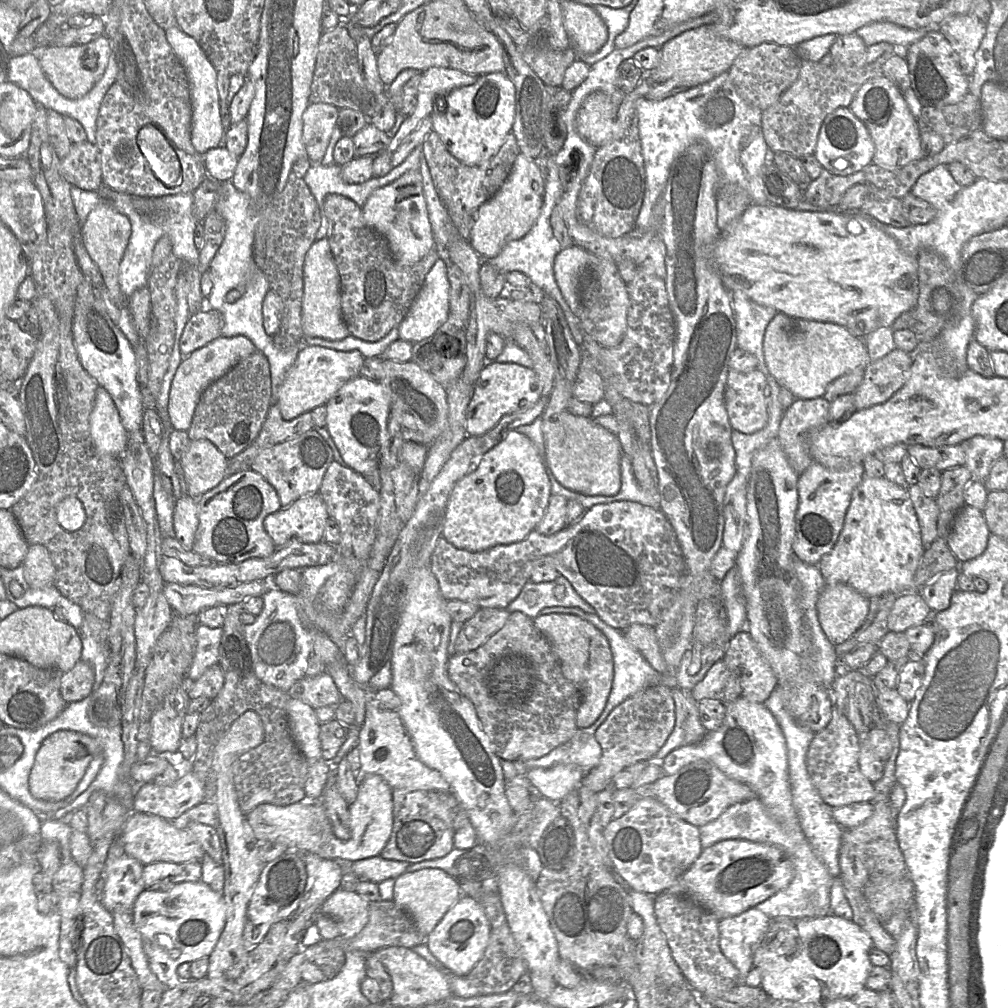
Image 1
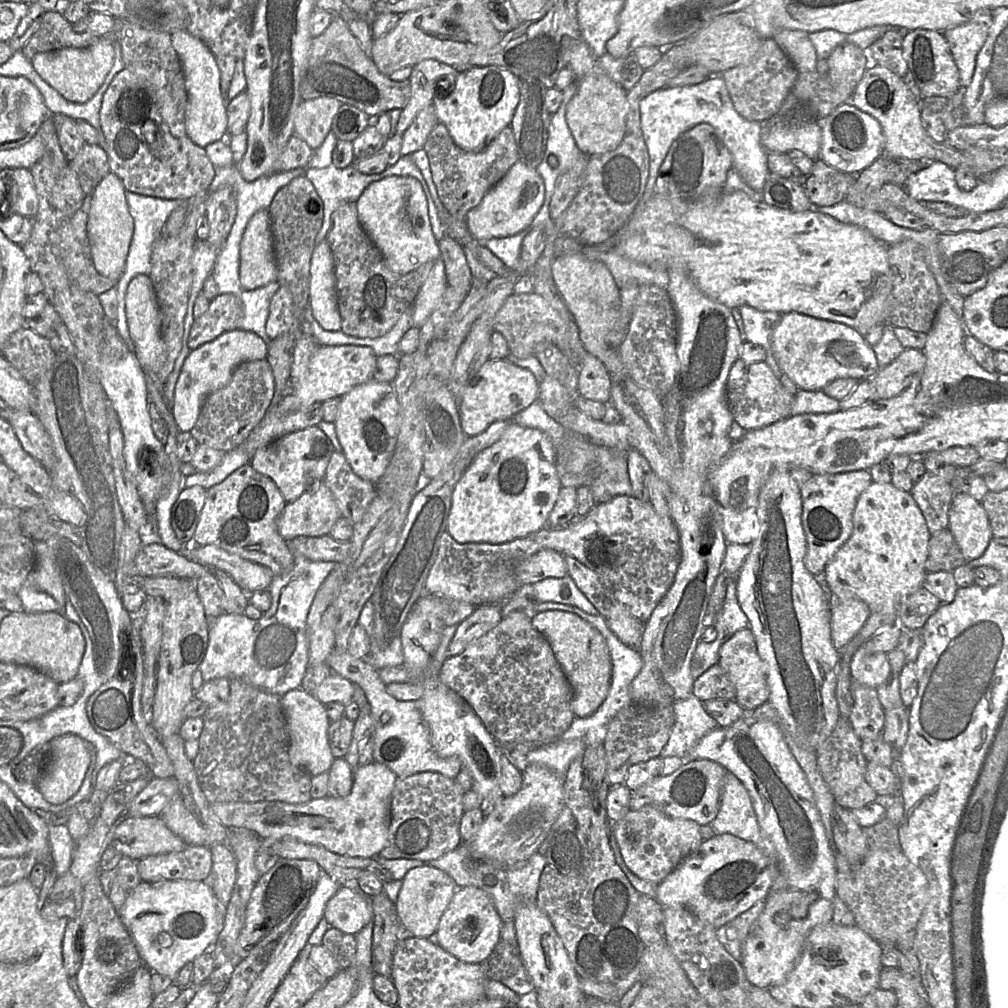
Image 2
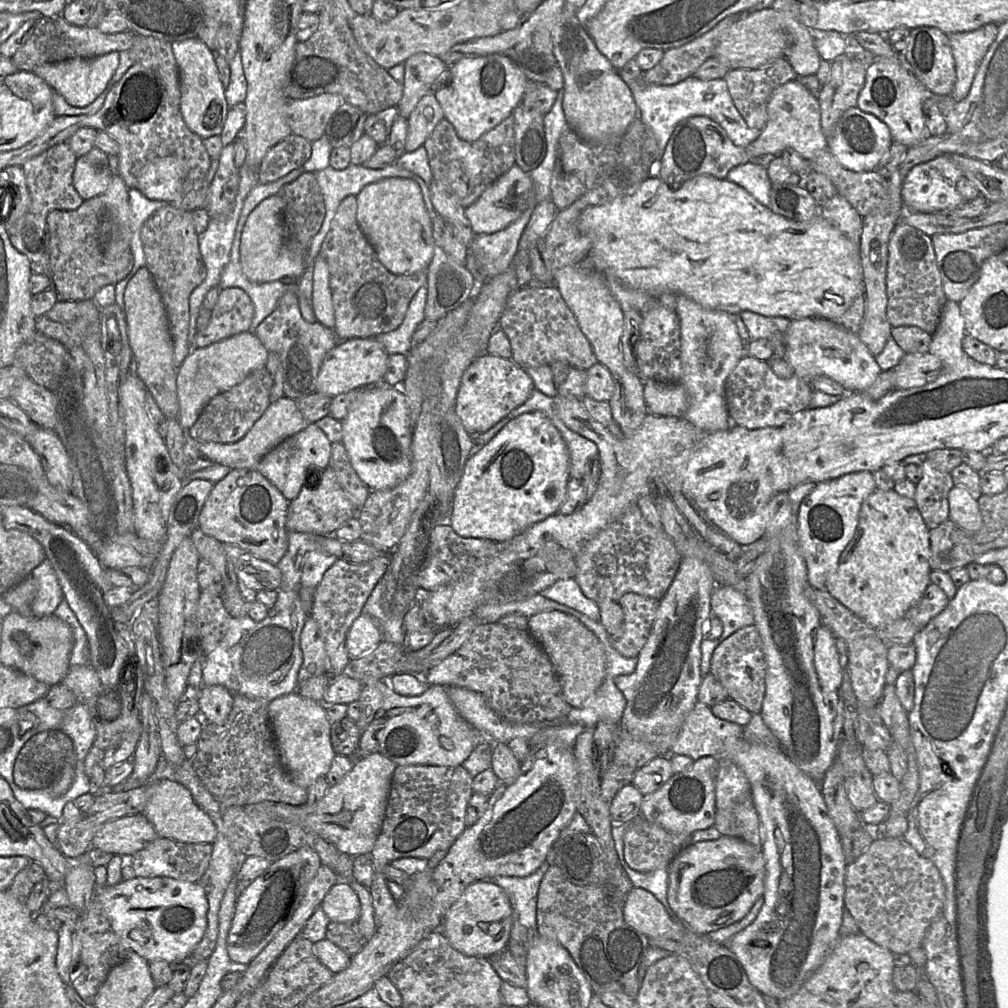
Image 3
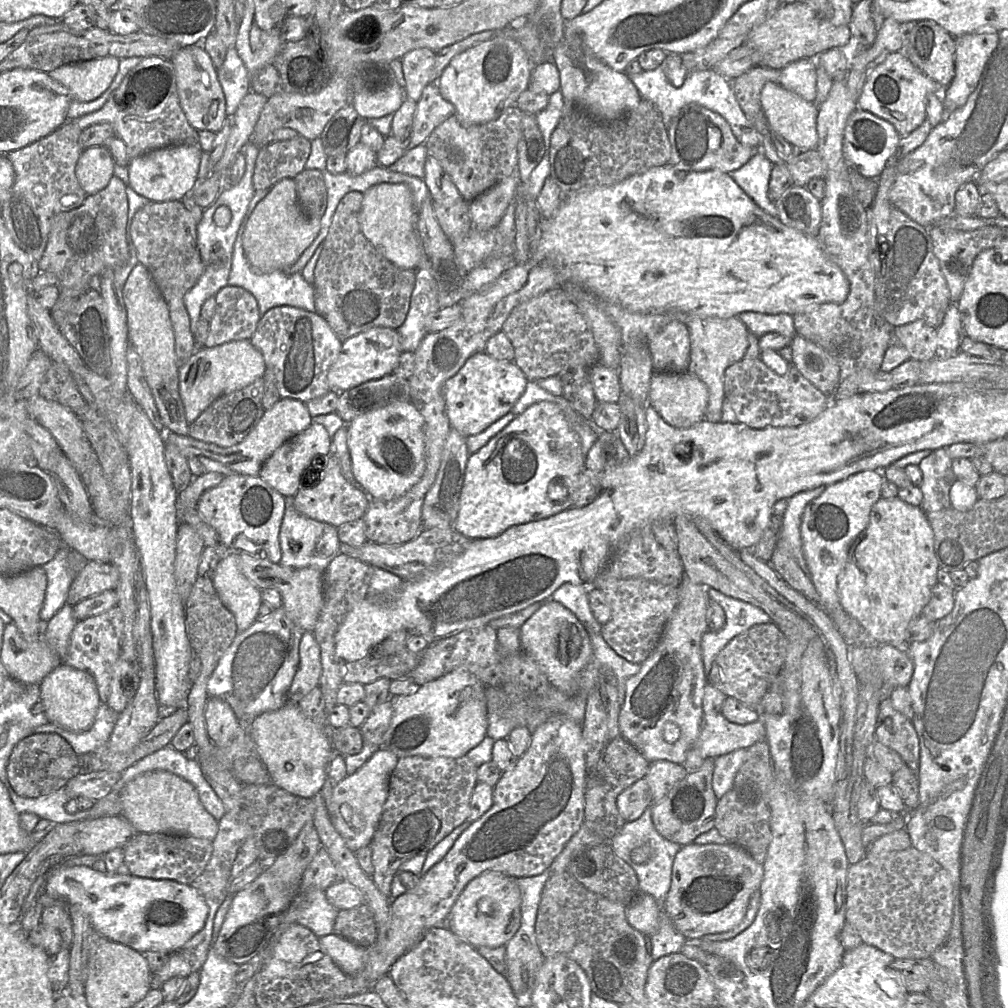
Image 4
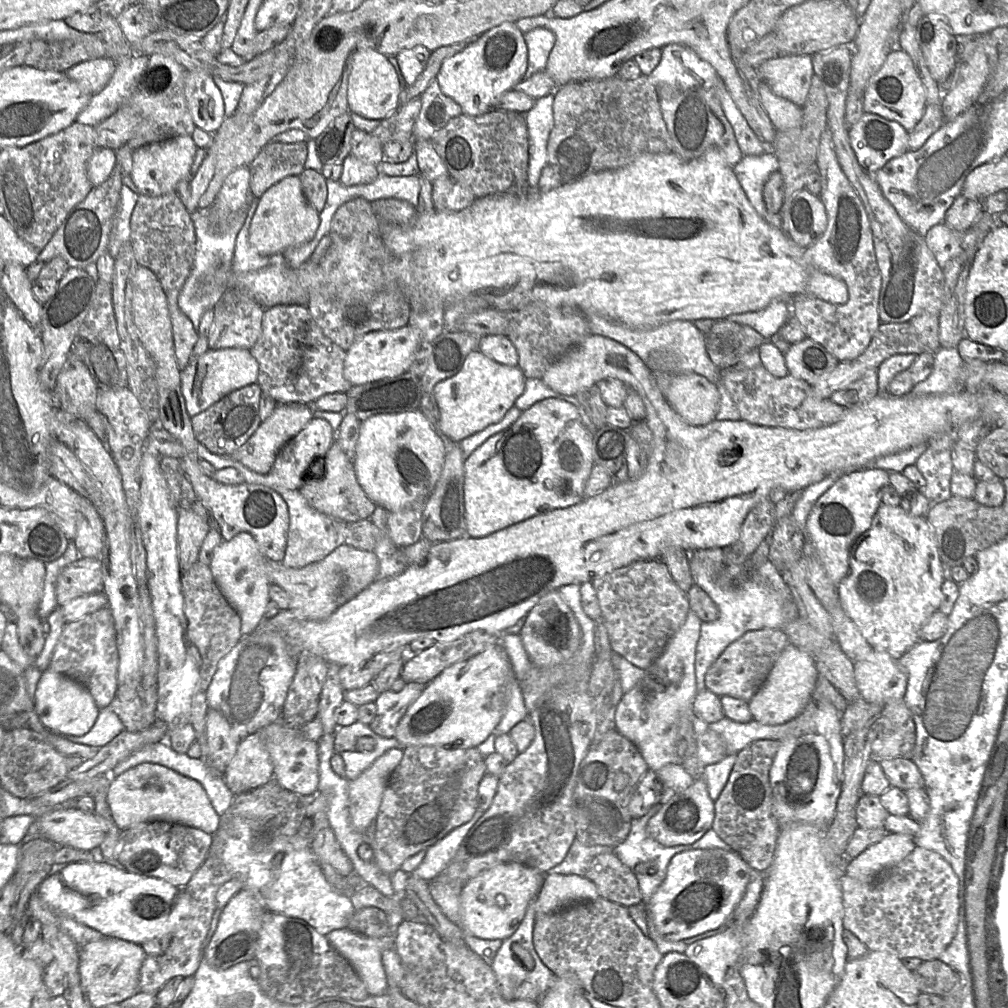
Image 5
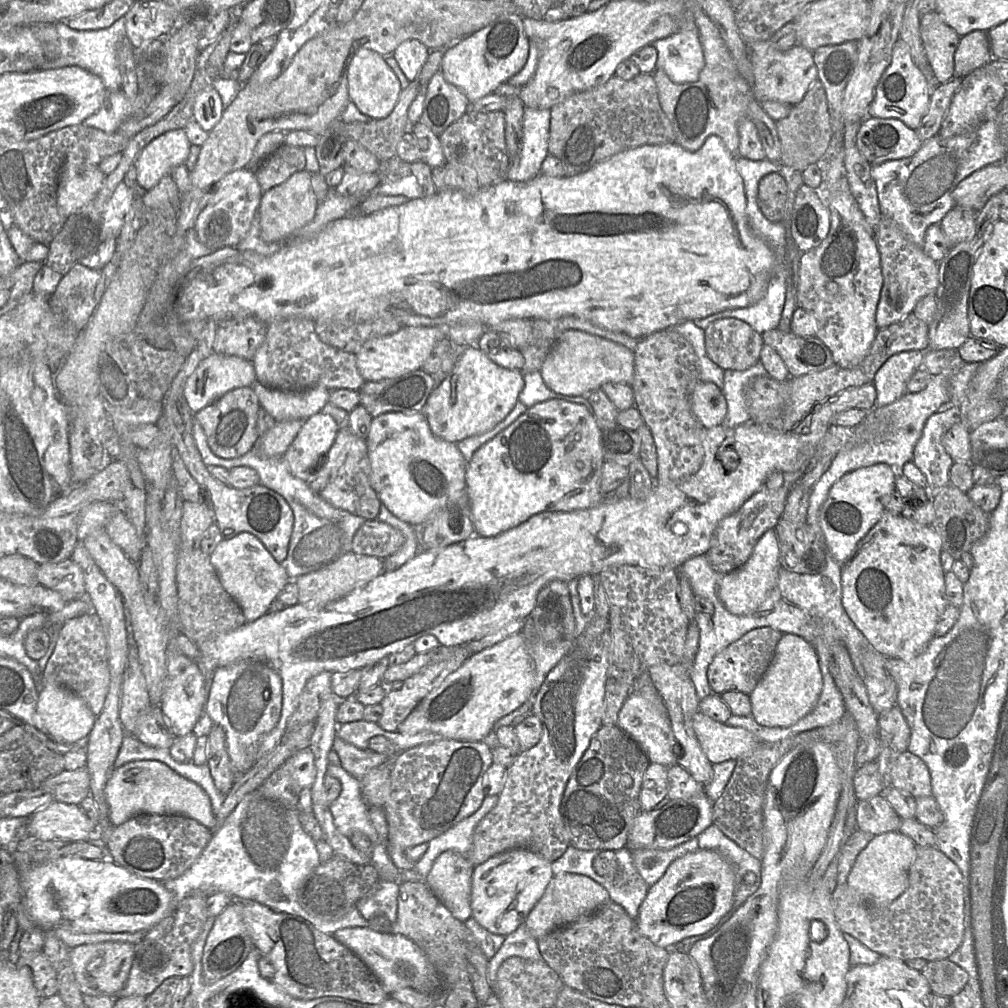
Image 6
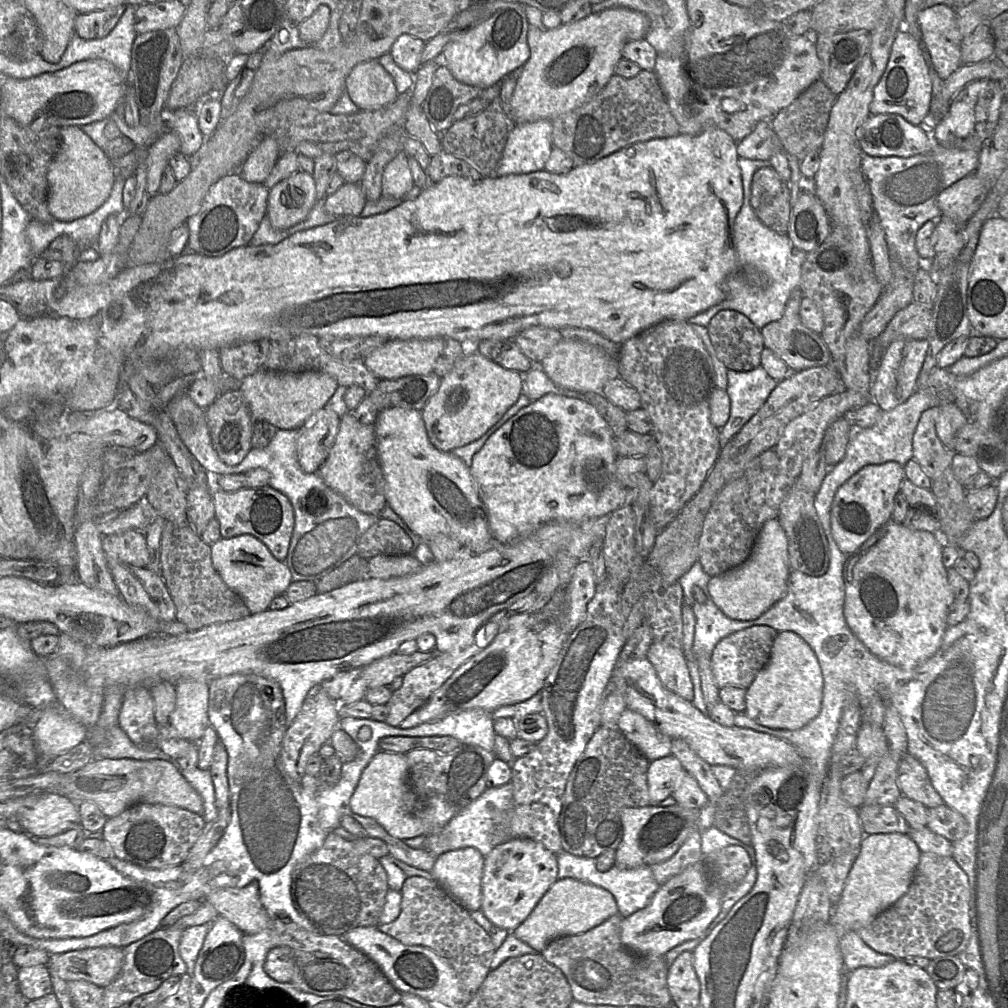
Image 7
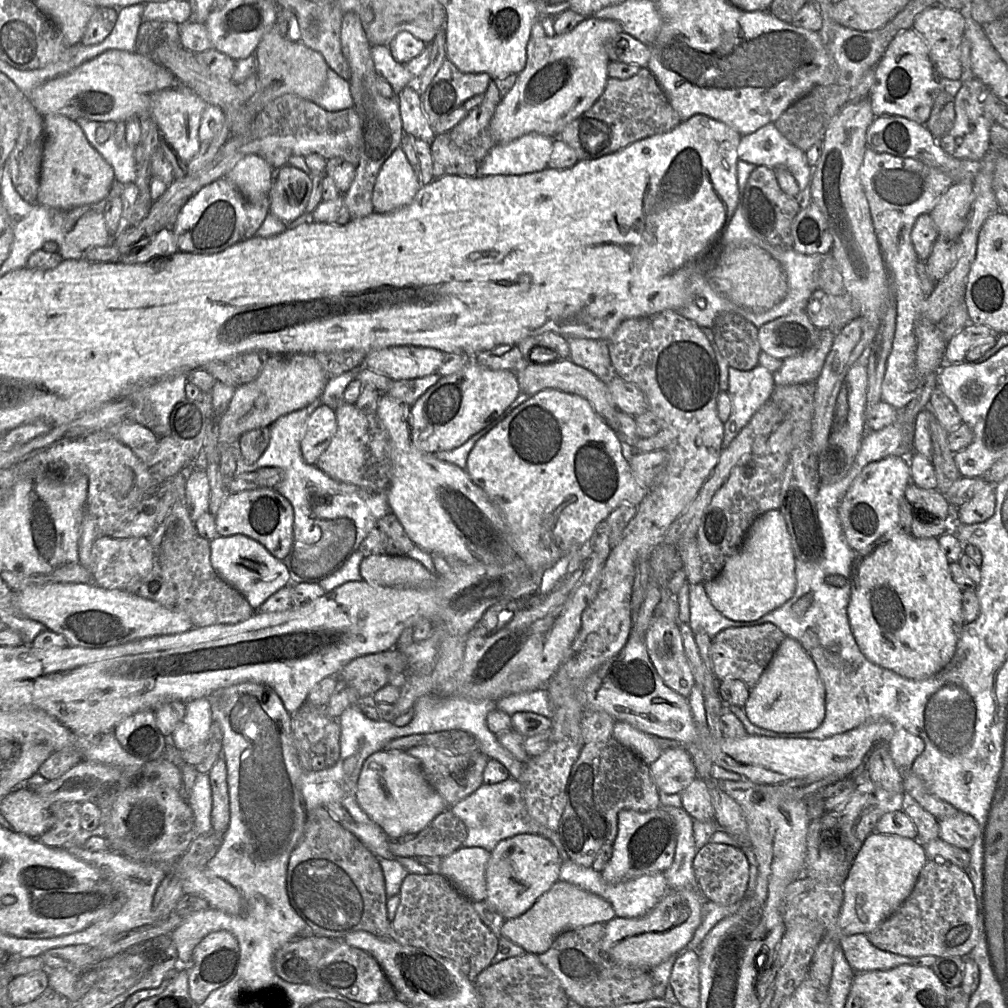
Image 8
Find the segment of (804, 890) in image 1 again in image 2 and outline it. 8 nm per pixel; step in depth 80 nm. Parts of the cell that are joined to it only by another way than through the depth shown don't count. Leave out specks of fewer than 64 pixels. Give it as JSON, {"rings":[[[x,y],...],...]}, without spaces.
{"rings":[[[730,771],[723,779],[719,812],[710,826],[715,836],[734,835],[758,845],[767,856],[774,858],[773,846],[761,832],[747,788]]]}

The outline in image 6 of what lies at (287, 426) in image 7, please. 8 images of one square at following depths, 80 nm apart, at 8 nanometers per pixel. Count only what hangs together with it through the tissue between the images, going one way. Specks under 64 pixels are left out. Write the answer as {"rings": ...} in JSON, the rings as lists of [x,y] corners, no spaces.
{"rings":[[[258,381],[250,387],[259,400],[260,408],[267,411],[276,422],[307,420],[321,412],[331,392],[322,386],[299,391],[278,390],[265,387]]]}

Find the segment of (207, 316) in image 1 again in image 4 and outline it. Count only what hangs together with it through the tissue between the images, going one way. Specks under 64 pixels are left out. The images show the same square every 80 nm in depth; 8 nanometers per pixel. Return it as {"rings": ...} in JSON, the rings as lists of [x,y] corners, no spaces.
{"rings":[[[227,285],[216,294],[215,311],[204,347],[249,340],[259,321],[260,312],[254,296],[244,288]]]}

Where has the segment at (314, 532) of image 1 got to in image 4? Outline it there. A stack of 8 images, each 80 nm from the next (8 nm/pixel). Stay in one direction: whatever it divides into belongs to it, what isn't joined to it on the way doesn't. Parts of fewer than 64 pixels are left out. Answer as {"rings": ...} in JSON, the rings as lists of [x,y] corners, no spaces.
{"rings":[[[332,454],[325,459],[324,471],[318,470],[293,497],[294,508],[302,515],[335,527],[360,519],[368,509],[371,498],[357,484],[347,481]]]}

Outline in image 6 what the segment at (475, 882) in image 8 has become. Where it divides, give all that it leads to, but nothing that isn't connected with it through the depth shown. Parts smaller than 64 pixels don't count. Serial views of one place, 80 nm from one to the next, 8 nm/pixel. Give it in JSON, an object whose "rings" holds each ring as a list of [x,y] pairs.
{"rings":[[[443,852],[435,860],[425,882],[451,912],[465,922],[471,916],[471,880],[475,866],[467,855]]]}

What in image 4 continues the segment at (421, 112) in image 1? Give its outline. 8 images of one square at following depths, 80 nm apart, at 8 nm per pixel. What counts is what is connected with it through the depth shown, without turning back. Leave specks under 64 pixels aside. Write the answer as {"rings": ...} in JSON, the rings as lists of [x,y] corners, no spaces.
{"rings":[[[419,48],[408,52],[400,59],[405,78],[406,99],[417,102],[424,88],[435,80],[435,57],[434,51]]]}

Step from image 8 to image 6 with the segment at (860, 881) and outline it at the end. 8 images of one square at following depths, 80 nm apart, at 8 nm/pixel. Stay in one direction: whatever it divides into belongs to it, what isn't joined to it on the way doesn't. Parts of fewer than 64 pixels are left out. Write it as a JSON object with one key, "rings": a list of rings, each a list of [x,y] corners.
{"rings":[[[899,831],[875,835],[857,856],[846,883],[863,902],[877,908],[886,907],[907,889],[908,874],[915,857],[916,844]]]}

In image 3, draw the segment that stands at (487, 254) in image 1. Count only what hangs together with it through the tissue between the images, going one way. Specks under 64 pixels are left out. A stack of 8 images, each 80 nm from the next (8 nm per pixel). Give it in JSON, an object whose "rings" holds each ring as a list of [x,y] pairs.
{"rings":[[[514,164],[492,183],[470,206],[465,214],[475,234],[492,234],[501,231],[520,218],[527,208],[534,208],[534,184],[530,175]]]}

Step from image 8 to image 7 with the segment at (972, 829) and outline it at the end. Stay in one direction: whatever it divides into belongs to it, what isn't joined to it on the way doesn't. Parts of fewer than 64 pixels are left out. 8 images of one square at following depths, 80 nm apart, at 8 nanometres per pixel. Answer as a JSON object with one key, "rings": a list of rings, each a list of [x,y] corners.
{"rings":[[[946,804],[928,808],[926,826],[934,833],[945,837],[951,842],[961,839],[968,828],[964,816]]]}

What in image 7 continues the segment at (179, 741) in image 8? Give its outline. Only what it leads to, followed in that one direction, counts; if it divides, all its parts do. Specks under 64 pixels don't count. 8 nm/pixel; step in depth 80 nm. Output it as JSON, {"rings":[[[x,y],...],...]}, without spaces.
{"rings":[[[183,680],[175,684],[176,706],[170,714],[169,724],[187,741],[198,743],[209,724],[208,683]]]}

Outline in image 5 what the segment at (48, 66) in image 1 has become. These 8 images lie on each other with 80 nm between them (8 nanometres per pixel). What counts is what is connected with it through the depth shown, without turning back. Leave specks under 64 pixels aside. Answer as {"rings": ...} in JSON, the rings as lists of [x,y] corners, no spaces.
{"rings":[[[112,58],[86,60],[65,71],[66,75],[79,86],[94,95],[99,93],[111,80],[116,70],[116,61]]]}

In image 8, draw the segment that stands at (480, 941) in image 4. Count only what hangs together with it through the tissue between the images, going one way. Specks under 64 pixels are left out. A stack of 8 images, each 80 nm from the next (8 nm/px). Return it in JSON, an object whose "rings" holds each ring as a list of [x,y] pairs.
{"rings":[[[524,833],[502,840],[491,852],[486,866],[485,901],[505,920],[516,918],[529,910],[559,880],[561,864],[562,859],[557,848],[542,835]]]}

